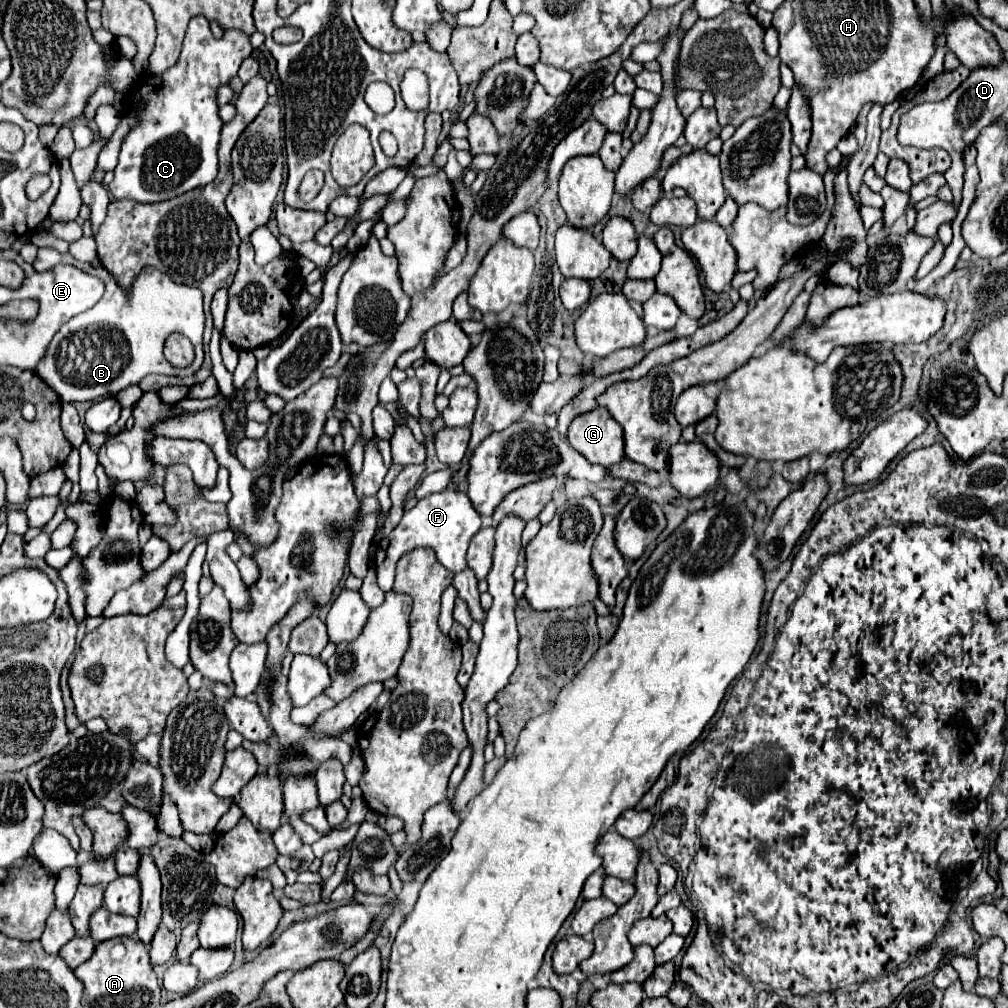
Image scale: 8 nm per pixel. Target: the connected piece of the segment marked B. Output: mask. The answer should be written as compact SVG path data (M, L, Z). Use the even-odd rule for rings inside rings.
M80 263L80 269L100 277L106 283L106 293L96 307L72 317L60 327L44 353L44 359L36 365L36 375L40 375L62 401L98 401L108 395L114 397L118 391L136 385L150 373L190 377L200 369L204 361L204 309L200 289L178 285L154 267L144 267L128 291L120 287L104 267L94 269L88 263ZM172 333L186 335L194 345L196 359L186 369L172 367L162 353L164 341Z

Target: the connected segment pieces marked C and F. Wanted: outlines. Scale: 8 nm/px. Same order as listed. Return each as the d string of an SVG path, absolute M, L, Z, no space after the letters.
M194 17L190 21L178 63L160 77L144 75L142 81L130 91L130 105L136 107L140 101L146 101L146 109L140 117L140 123L126 135L122 143L120 159L114 169L114 181L108 185L110 193L116 199L132 199L138 203L166 201L196 187L204 187L216 177L218 141L222 129L222 119L218 117L218 105L216 105L216 87L228 83L238 73L240 63L250 55L252 55L252 45L244 31L228 29L220 39L214 39L210 23L204 17Z
M452 485L440 493L432 493L418 501L418 505L410 511L404 511L400 523L392 529L390 535L380 539L374 555L378 585L382 591L390 591L394 583L394 567L404 555L404 551L412 551L412 547L432 547L440 563L452 573L464 571L466 565L466 549L474 533L482 527L480 513L472 507L468 495L464 491L456 491Z

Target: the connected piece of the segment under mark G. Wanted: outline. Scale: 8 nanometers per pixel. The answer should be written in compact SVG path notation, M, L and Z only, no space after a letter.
M596 407L578 415L568 427L568 443L586 455L590 463L602 467L624 459L622 427L610 417L606 407Z

